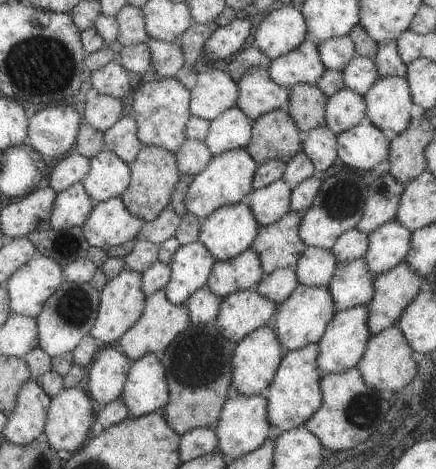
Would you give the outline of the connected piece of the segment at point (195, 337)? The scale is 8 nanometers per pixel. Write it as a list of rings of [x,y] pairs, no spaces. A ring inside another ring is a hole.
[[[209,321],[207,324],[201,324],[201,326],[188,324],[187,328],[178,334],[170,342],[170,345],[158,355],[161,364],[163,364],[163,370],[165,370],[165,382],[167,382],[169,390],[167,402],[160,412],[175,434],[182,435],[188,430],[199,428],[199,426],[215,426],[223,404],[232,392],[230,388],[231,355],[234,345],[233,342],[225,340],[215,330],[214,323]]]

